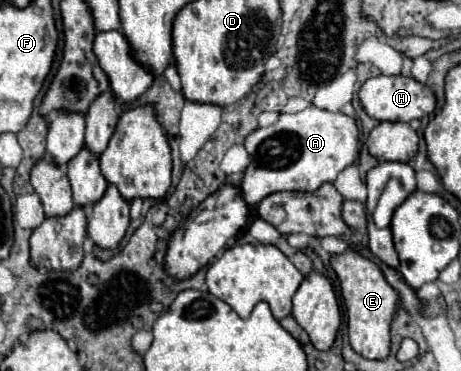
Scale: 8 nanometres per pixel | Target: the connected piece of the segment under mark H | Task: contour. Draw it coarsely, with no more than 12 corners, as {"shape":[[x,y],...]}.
{"shape":[[404,75],[362,83],[360,103],[378,121],[412,121],[436,109],[424,83]]}

